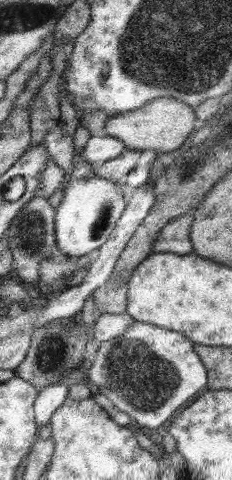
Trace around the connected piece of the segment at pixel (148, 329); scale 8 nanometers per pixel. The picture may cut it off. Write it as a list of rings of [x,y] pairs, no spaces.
[[[133,320],[127,330],[98,346],[92,363],[85,366],[86,378],[113,406],[125,412],[142,428],[157,428],[173,412],[208,384],[208,372],[193,350],[191,340],[164,327]]]

